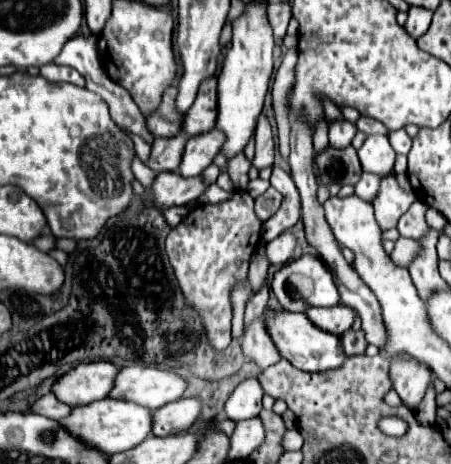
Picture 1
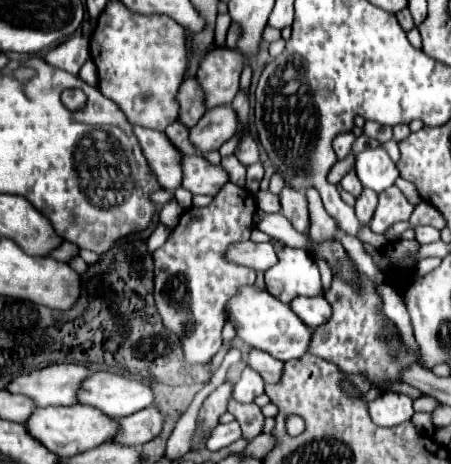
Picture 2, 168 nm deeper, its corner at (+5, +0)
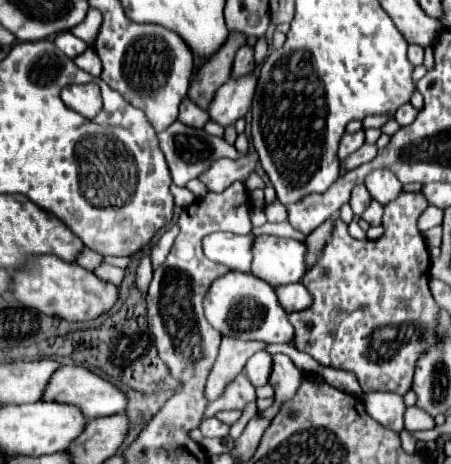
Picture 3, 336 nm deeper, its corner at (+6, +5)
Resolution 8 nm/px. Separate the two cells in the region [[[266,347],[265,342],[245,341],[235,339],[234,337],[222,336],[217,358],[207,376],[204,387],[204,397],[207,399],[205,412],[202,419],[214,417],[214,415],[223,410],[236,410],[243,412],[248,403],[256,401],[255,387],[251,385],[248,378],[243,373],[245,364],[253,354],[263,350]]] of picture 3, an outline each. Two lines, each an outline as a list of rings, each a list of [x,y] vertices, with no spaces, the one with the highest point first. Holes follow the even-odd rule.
[[[222,336],[217,358],[207,376],[204,397],[208,402],[216,401],[237,375],[244,371],[245,364],[253,354],[263,350],[265,342],[245,341]]]
[[[241,372],[227,385],[221,397],[218,397],[216,401],[208,402],[202,419],[214,417],[217,412],[223,410],[243,412],[248,403],[256,401],[255,389]]]

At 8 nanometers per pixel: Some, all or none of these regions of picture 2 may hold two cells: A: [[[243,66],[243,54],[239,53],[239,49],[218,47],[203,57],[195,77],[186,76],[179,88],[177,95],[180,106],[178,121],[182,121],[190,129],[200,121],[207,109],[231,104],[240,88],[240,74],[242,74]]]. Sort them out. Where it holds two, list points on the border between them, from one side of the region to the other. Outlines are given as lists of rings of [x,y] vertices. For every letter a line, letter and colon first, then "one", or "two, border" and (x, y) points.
A: two, border (195, 76), (203, 92), (207, 108)

